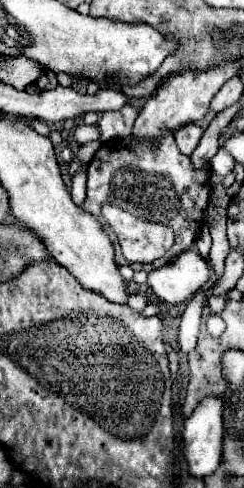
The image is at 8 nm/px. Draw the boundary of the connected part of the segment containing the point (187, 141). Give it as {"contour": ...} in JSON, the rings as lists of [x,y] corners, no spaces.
{"contour":[[[189,123],[189,125],[183,125],[181,129],[177,129],[175,141],[177,141],[177,147],[181,149],[181,153],[191,155],[193,149],[197,147],[201,135],[203,135],[203,129],[199,125],[195,125],[195,123]]]}

